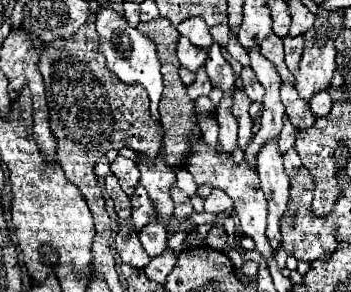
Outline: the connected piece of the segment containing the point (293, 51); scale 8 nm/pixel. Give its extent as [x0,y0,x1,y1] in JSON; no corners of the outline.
[283,35,303,73]

